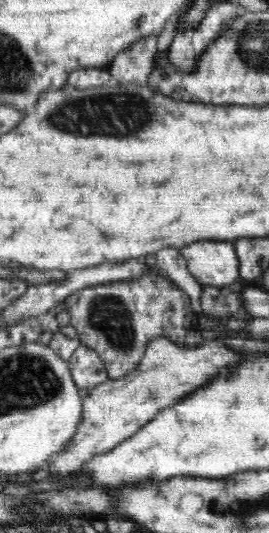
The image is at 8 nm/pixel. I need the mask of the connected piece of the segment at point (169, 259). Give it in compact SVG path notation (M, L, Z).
M166 247L156 253L156 260L158 263L155 268L164 269L164 273L181 291L184 291L194 302L200 301L201 284L189 272L186 259L180 250L174 247Z

